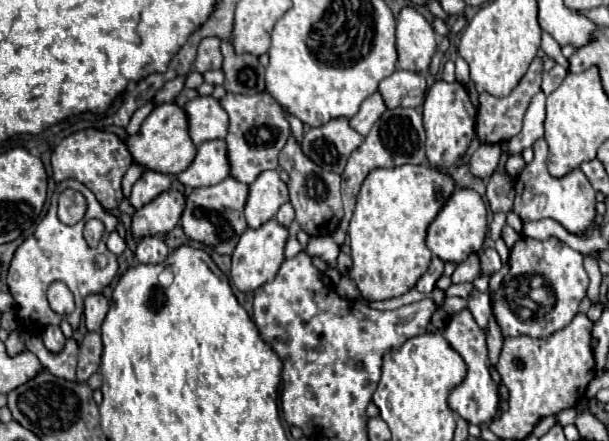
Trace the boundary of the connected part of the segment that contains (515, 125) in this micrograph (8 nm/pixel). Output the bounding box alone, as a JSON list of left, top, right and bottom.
[477,57,543,143]

